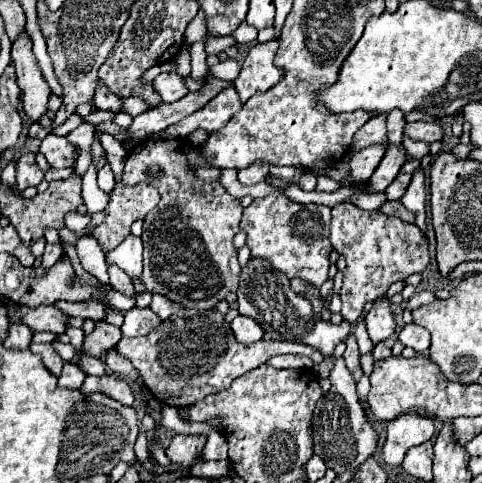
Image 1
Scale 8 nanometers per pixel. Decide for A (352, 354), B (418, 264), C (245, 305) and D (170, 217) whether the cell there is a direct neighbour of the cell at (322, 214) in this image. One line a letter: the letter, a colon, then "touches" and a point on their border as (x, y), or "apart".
A: apart
B: touches (329, 230)
C: touches (272, 265)
D: touches (240, 219)

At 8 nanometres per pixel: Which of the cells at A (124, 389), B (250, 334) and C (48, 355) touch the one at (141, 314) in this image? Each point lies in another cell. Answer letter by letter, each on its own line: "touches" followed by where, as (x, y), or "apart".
A: apart
B: apart
C: apart

